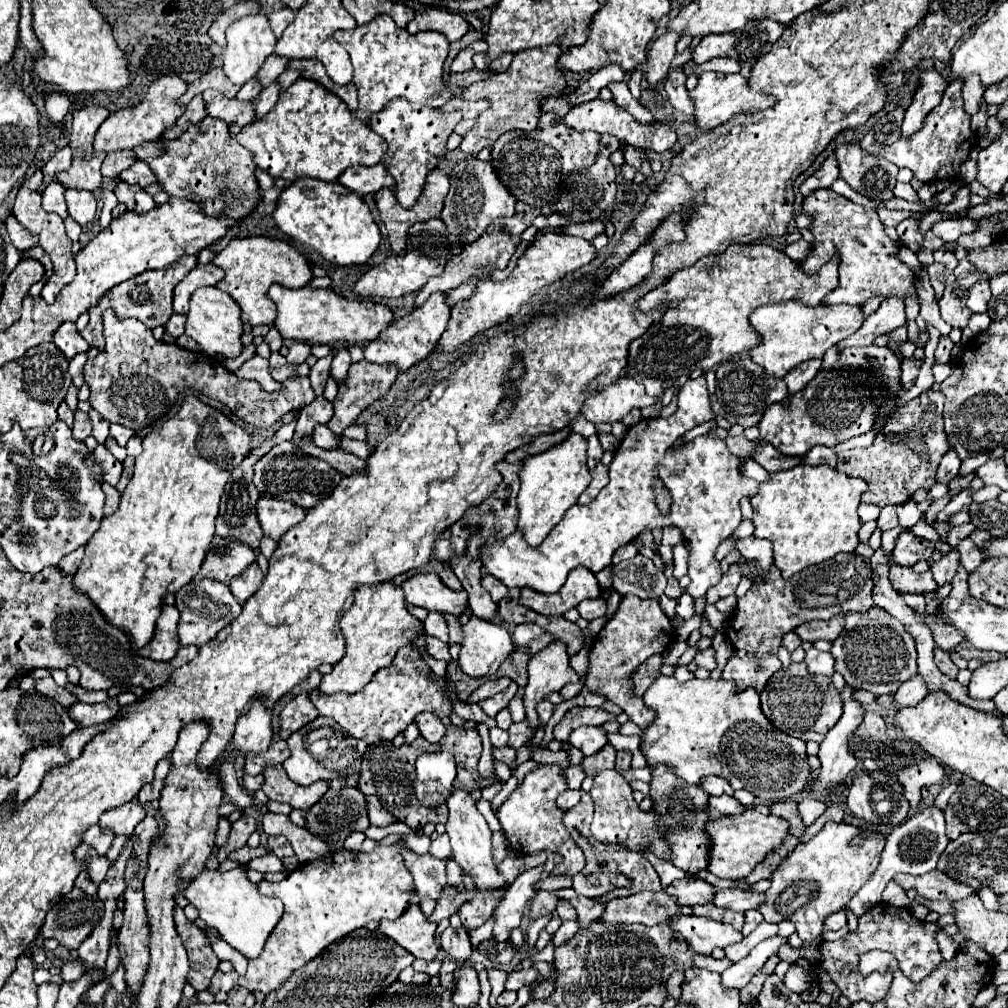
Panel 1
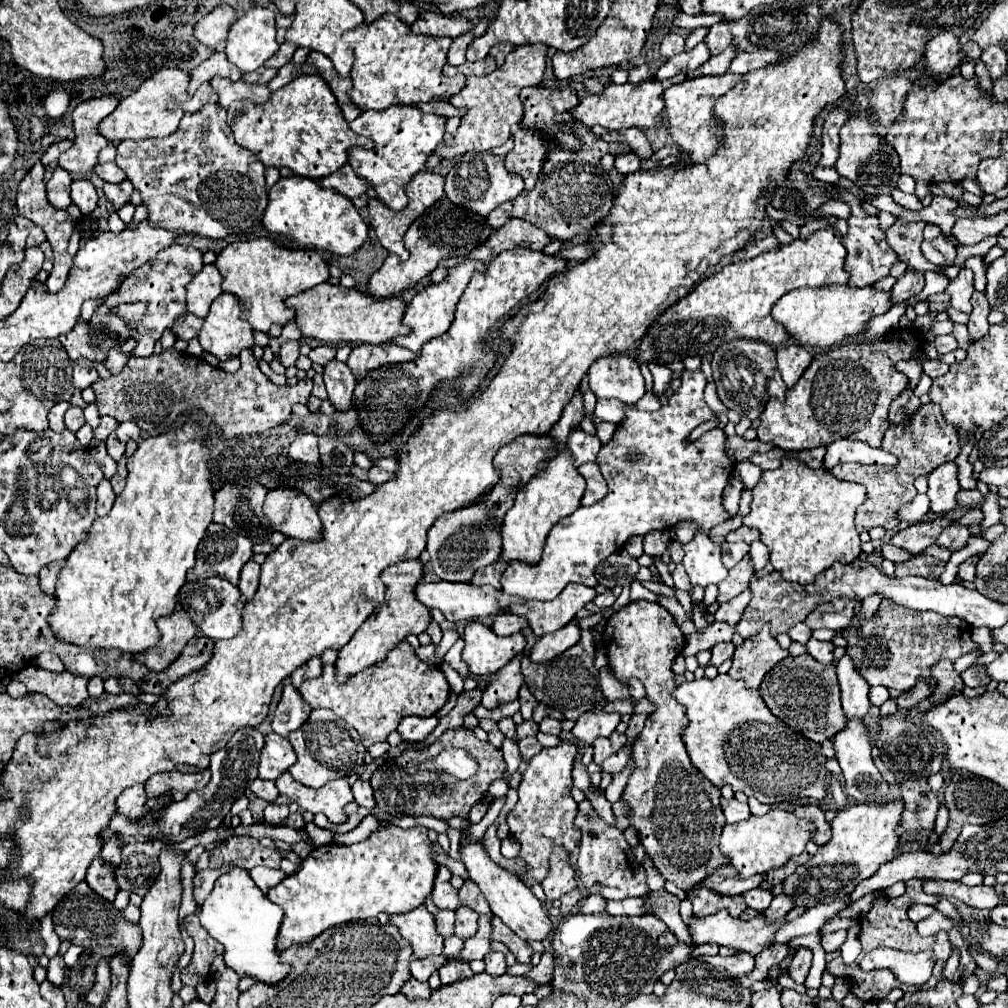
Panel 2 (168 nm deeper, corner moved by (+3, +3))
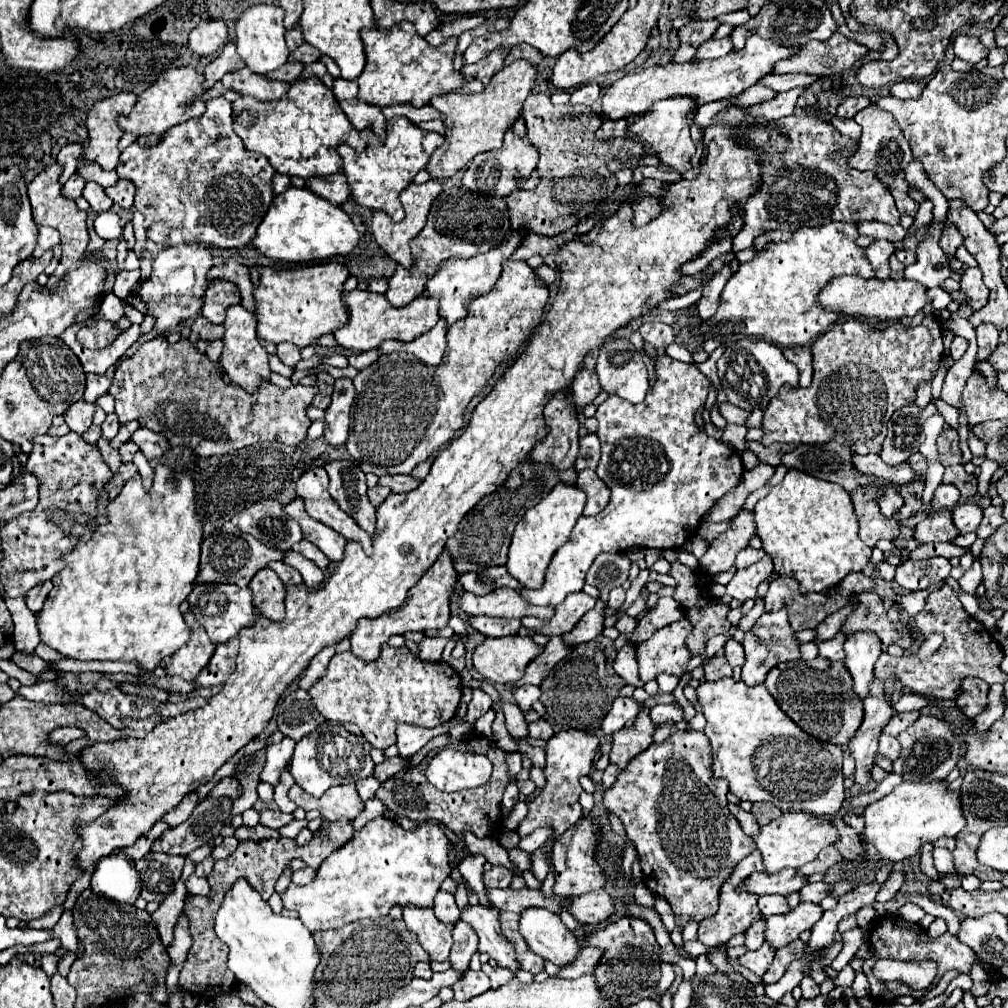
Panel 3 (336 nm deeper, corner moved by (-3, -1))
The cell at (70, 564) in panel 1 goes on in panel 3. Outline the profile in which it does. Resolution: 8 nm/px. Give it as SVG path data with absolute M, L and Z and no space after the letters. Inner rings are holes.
M46 581L46 583L30 589L30 591L24 595L26 607L28 607L32 613L38 613L38 611L42 609L42 605L44 605L44 601L46 601L46 595L50 593L50 587L52 587L52 583Z

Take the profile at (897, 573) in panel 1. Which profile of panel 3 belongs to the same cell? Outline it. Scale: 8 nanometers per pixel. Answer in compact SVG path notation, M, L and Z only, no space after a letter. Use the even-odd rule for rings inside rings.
M930 557L926 561L908 559L896 569L896 583L906 591L930 589L950 575L950 561L944 557Z

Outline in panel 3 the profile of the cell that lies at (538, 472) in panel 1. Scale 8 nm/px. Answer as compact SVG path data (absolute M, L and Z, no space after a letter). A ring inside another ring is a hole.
M558 483L536 507L526 511L526 515L514 529L512 543L508 549L508 563L506 563L510 575L518 579L522 587L528 589L542 587L550 559L570 539L570 531L574 529L578 517L582 515L584 503L586 503L586 495L582 493L582 489Z

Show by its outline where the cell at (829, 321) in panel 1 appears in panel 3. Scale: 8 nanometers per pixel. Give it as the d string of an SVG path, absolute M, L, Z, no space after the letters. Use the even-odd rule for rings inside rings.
M840 275L820 291L818 301L822 307L844 315L864 315L870 321L898 321L902 317L914 317L932 299L928 297L926 287L910 279L862 279L858 275Z

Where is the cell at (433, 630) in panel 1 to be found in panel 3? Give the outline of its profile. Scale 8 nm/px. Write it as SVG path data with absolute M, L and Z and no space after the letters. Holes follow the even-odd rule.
M424 637L418 643L418 657L422 661L440 661L442 651L446 647L446 641L448 639L444 639L444 637Z

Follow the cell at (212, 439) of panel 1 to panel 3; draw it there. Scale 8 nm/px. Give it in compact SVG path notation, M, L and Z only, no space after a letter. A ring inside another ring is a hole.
M158 465L156 467L156 477L152 483L152 489L146 493L142 489L142 481L140 475L136 475L134 479L130 479L122 491L118 493L118 497L114 501L108 503L108 523L100 525L92 539L88 543L80 543L72 553L64 555L64 569L58 571L58 575L54 575L52 583L52 591L42 607L42 611L36 617L38 623L38 631L40 631L40 639L42 643L50 645L52 649L56 649L60 655L70 657L70 659L80 659L80 661L92 661L92 659L118 659L118 661L134 661L138 663L138 667L142 671L154 671L158 667L158 663L172 655L174 651L178 651L178 647L182 647L182 643L186 643L186 639L190 639L190 627L184 623L182 613L180 613L180 603L190 595L192 587L194 587L194 579L198 575L198 561L200 561L200 543L202 543L202 519L196 513L196 501L194 501L194 481L188 475L174 475L172 469L168 465Z

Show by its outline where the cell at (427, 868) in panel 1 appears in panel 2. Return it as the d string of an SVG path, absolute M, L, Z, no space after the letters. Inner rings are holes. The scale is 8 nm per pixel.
M438 865L436 869L436 883L432 887L430 899L440 909L458 909L462 903L456 897L456 889L450 885L450 871L444 865Z

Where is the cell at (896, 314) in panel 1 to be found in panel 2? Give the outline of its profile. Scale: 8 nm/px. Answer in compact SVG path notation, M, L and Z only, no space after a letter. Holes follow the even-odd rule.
M916 271L916 273L906 273L902 279L896 281L896 285L892 287L890 295L892 295L892 303L902 303L912 295L918 295L924 287L924 273Z

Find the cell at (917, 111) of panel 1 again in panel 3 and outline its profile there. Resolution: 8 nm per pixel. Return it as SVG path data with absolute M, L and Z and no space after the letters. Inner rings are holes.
M958 35L954 39L954 55L968 61L968 63L978 63L988 55L988 49L980 43L978 37L972 35Z

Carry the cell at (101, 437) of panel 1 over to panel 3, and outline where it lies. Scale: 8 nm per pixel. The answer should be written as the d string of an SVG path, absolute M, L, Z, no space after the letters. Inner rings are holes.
M130 421L130 423L126 423L126 425L120 429L120 433L110 441L110 445L112 445L114 449L120 449L124 443L130 441L130 435L132 435L136 429L140 429L140 423L138 423L138 421Z

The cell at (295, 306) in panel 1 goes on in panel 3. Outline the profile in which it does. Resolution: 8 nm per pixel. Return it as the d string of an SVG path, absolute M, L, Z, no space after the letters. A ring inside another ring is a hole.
M354 289L350 293L344 293L344 301L350 307L350 321L342 329L338 329L334 333L334 337L340 345L346 343L346 349L352 349L356 353L376 349L382 341L388 341L388 339L412 341L412 339L420 337L422 333L430 331L440 319L438 299L430 299L430 295L422 295L422 297L414 299L412 303L408 303L406 307L390 307L390 303L384 295Z

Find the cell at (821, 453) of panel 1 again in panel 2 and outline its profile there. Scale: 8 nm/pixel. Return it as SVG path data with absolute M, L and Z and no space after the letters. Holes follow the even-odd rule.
M840 439L834 441L826 447L826 457L824 457L824 469L832 469L838 463L844 461L858 461L858 463L878 463L878 465L892 465L896 463L896 457L882 451L882 449L872 449L866 443L852 441L852 439Z

